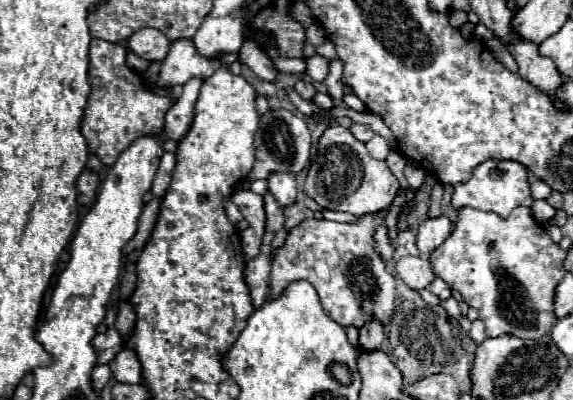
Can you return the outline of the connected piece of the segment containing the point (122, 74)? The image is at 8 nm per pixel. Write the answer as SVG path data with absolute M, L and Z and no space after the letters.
M91 40L89 48L89 82L91 96L85 106L81 134L87 140L89 154L95 154L105 166L113 166L119 154L139 136L161 132L165 114L173 106L173 98L181 96L175 88L171 96L157 96L143 86L139 74L127 66L127 48L105 40Z

